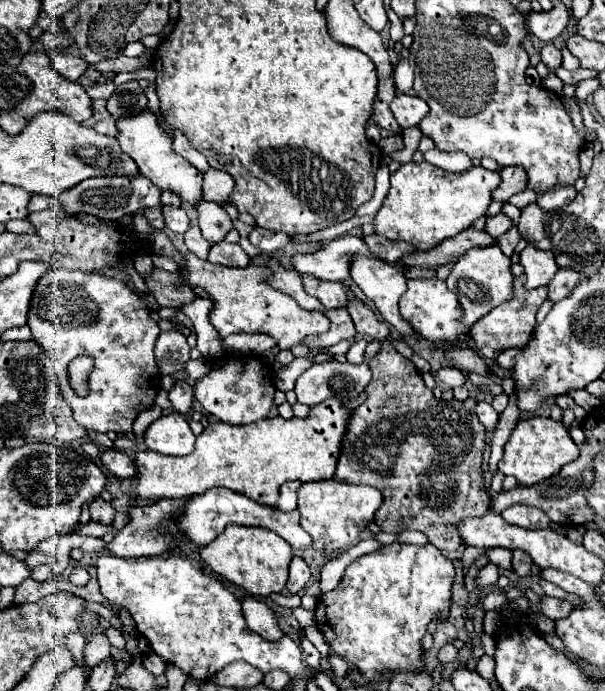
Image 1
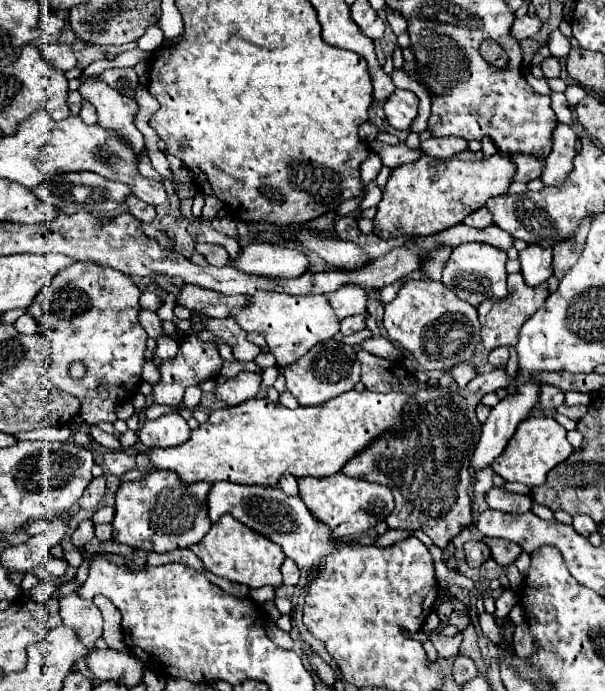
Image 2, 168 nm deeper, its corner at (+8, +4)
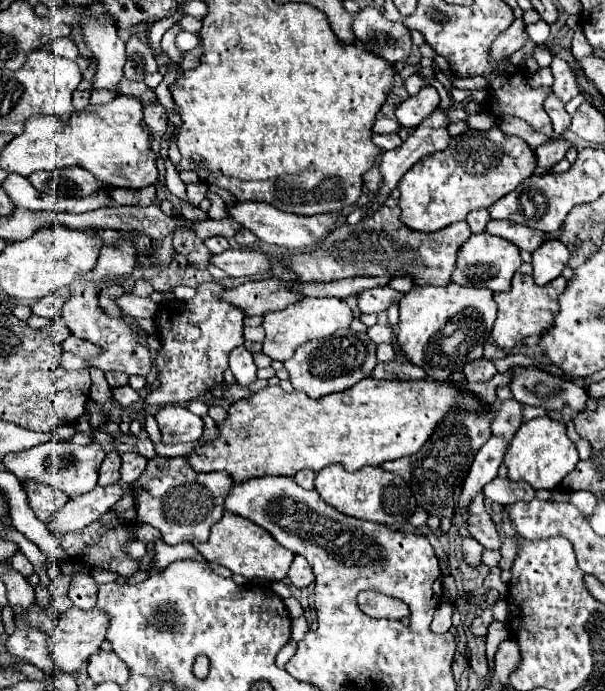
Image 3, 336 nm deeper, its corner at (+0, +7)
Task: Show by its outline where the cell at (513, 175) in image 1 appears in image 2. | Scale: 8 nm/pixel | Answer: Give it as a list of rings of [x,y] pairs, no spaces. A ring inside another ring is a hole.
[[[514,156],[512,158],[516,164],[516,174],[512,182],[530,182],[538,178],[538,172],[542,172],[542,160],[534,160],[534,156]]]

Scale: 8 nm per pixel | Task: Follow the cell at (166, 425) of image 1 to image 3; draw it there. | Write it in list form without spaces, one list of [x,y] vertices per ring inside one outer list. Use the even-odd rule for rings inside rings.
[[[180,405],[162,407],[154,417],[162,431],[162,443],[186,443],[198,441],[202,437],[204,431],[202,419],[190,413],[186,407]]]

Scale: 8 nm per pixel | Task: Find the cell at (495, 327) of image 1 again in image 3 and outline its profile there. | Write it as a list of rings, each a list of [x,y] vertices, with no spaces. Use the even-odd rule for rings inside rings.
[[[514,273],[512,277],[512,289],[506,293],[496,293],[494,299],[498,303],[498,317],[494,321],[494,329],[492,329],[492,337],[496,341],[498,347],[502,349],[514,349],[516,345],[520,345],[526,337],[530,335],[540,335],[548,329],[552,329],[554,325],[554,315],[560,311],[558,305],[558,297],[566,287],[566,279],[560,275],[554,281],[550,281],[550,285],[536,285],[532,275],[522,275],[522,273]]]

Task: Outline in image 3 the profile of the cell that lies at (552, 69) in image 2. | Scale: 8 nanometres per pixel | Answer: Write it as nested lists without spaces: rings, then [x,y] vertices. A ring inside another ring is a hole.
[[[554,57],[550,69],[554,73],[554,85],[552,85],[552,89],[558,95],[558,99],[562,99],[566,103],[566,101],[570,101],[572,97],[576,97],[580,93],[578,83],[574,79],[574,73],[572,73],[570,65],[564,59]]]

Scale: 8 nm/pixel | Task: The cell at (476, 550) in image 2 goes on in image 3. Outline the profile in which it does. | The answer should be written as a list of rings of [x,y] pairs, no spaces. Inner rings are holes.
[[[472,537],[462,539],[462,557],[470,567],[478,567],[480,565],[480,557],[482,557],[484,547],[478,545],[478,541],[474,541]]]

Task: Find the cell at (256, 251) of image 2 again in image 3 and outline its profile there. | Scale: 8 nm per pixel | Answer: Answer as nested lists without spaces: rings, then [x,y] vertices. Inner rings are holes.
[[[228,249],[224,253],[210,255],[208,261],[230,277],[252,277],[270,267],[270,257],[254,249]]]

